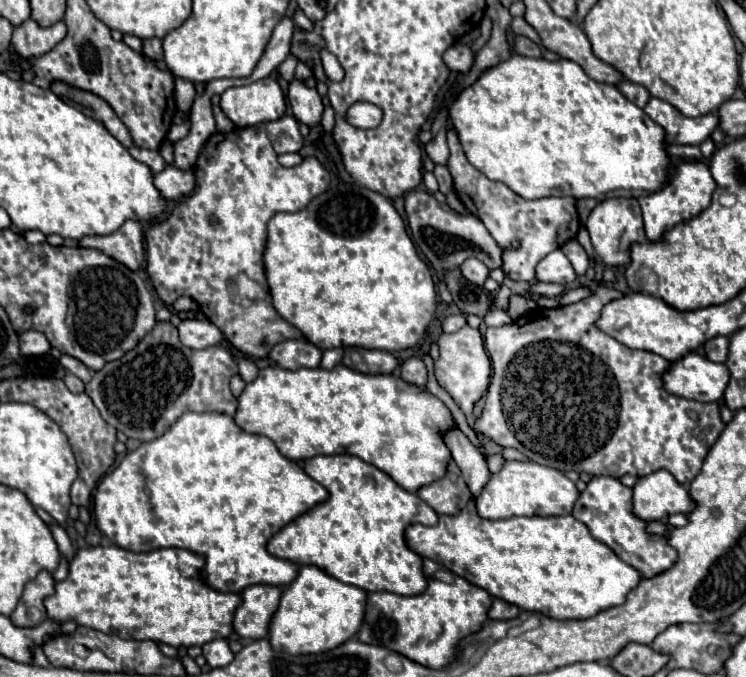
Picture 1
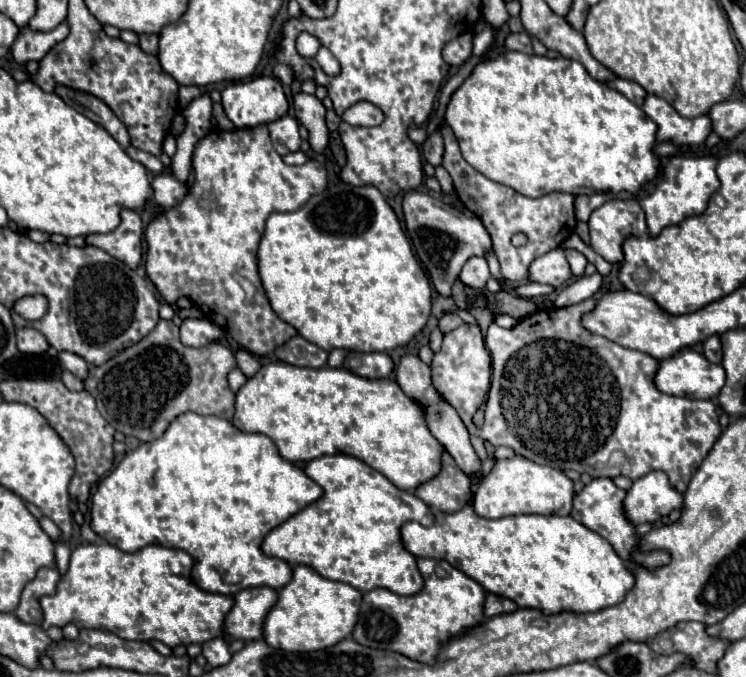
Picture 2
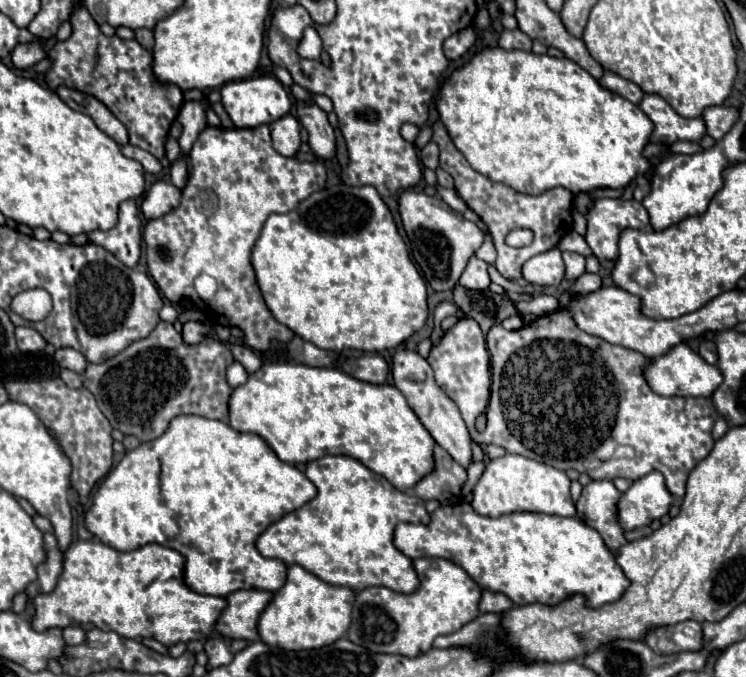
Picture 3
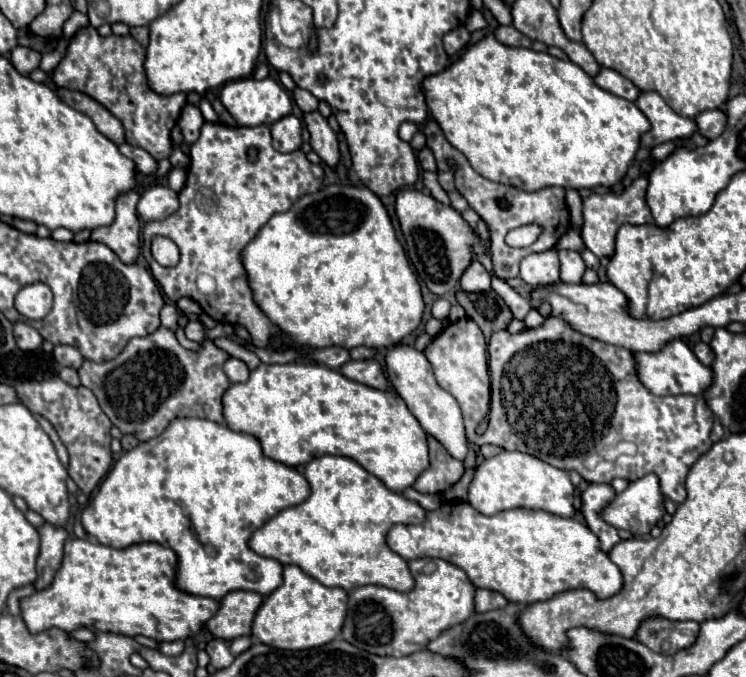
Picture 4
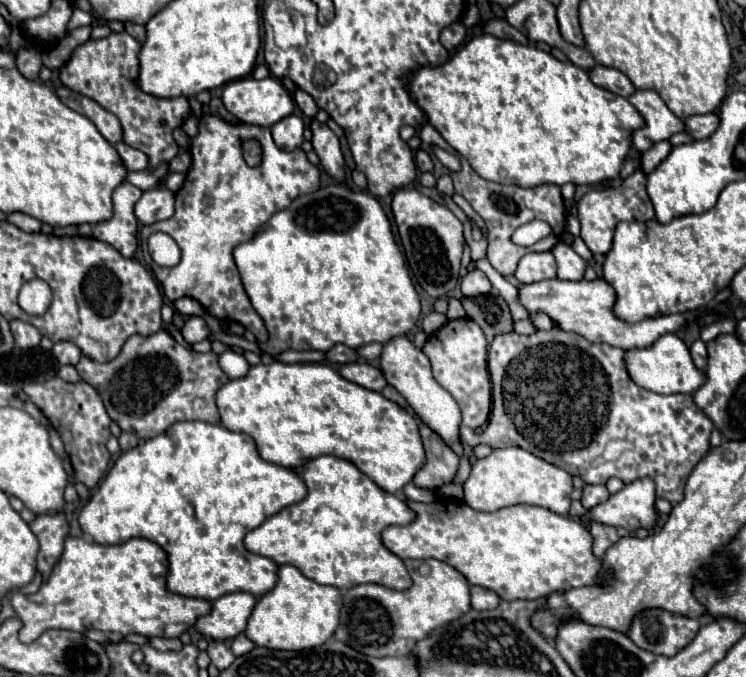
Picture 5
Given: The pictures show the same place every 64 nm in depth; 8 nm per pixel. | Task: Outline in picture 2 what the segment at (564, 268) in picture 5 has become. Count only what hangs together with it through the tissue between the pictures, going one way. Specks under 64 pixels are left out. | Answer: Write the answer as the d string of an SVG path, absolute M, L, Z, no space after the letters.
M566 248L564 254L566 254L566 260L570 262L572 274L574 274L576 278L582 276L582 274L584 274L584 268L586 268L586 264L588 264L588 260L584 258L584 254L578 252L578 250L570 250L570 248Z

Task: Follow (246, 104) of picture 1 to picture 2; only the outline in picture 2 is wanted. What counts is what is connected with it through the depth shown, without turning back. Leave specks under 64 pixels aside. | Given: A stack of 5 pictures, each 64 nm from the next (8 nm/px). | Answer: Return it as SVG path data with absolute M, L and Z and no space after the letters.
M260 76L248 84L230 84L222 90L222 106L236 128L250 128L278 120L288 112L280 80Z

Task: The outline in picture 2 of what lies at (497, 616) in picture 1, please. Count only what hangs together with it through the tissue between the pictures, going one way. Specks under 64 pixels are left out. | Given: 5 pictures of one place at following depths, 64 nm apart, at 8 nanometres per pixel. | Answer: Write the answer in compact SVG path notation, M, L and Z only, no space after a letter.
M488 594L486 596L486 608L484 608L484 616L486 618L492 618L492 616L498 616L498 614L504 614L504 612L514 612L518 606L508 600L508 598L502 598L502 596L496 596L496 594Z

